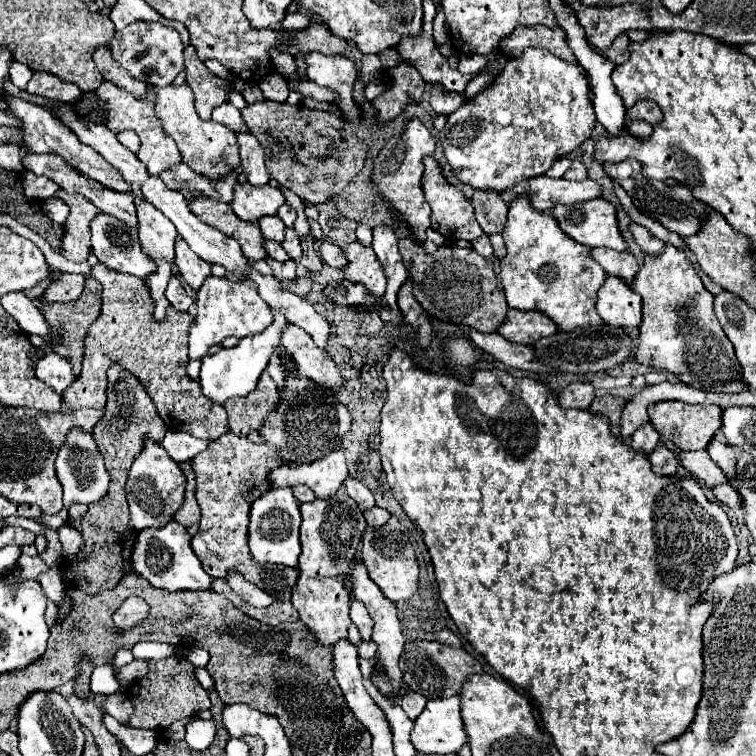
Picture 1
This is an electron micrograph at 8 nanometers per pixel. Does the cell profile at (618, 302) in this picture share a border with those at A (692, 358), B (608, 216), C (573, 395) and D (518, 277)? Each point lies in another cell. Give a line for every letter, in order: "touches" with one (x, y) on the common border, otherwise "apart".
A: touches (641, 302)
B: apart
C: apart
D: touches (597, 299)

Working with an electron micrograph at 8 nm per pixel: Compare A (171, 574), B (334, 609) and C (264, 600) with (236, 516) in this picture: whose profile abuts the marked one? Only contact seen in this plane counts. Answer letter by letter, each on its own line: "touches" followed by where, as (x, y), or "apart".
A: touches (200, 560)
B: touches (295, 583)
C: touches (251, 583)

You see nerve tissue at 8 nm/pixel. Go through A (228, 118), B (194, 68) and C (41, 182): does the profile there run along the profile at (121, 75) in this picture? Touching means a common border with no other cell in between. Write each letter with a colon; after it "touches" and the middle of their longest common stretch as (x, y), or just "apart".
A: apart
B: apart
C: apart

